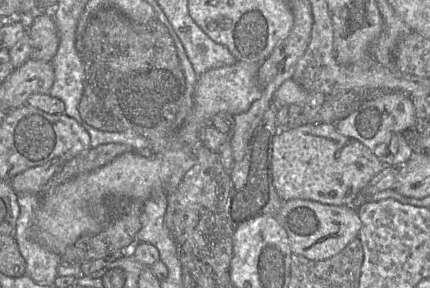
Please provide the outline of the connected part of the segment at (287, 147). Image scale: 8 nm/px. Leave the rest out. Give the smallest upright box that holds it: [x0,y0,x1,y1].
[273,123,385,205]

